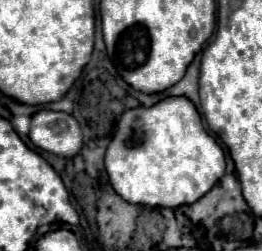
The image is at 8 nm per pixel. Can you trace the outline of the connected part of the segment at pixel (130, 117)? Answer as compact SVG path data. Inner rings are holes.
M165 98L151 108L127 110L107 148L105 168L115 192L129 204L145 204L153 208L177 208L193 204L205 196L225 174L225 154L211 138L201 122L197 108L187 98Z

